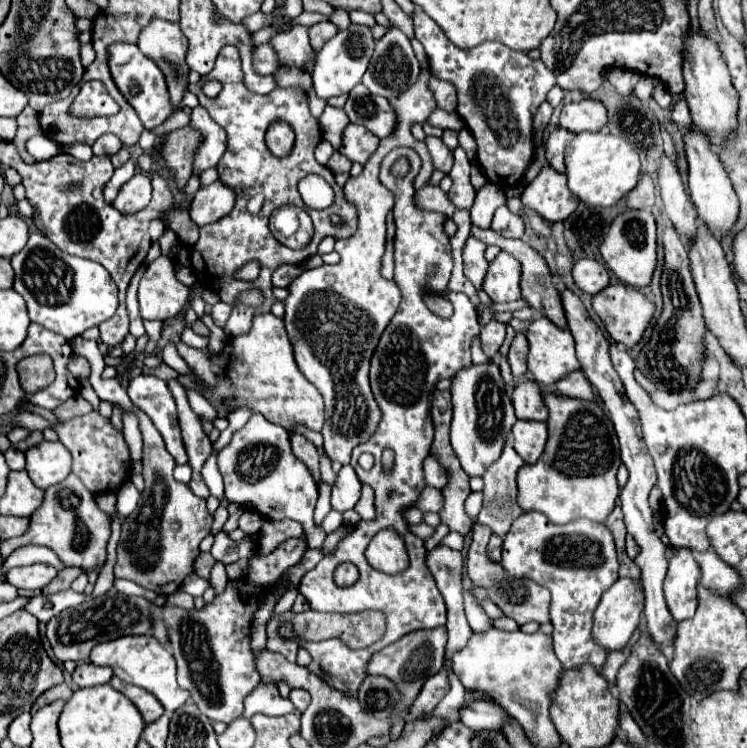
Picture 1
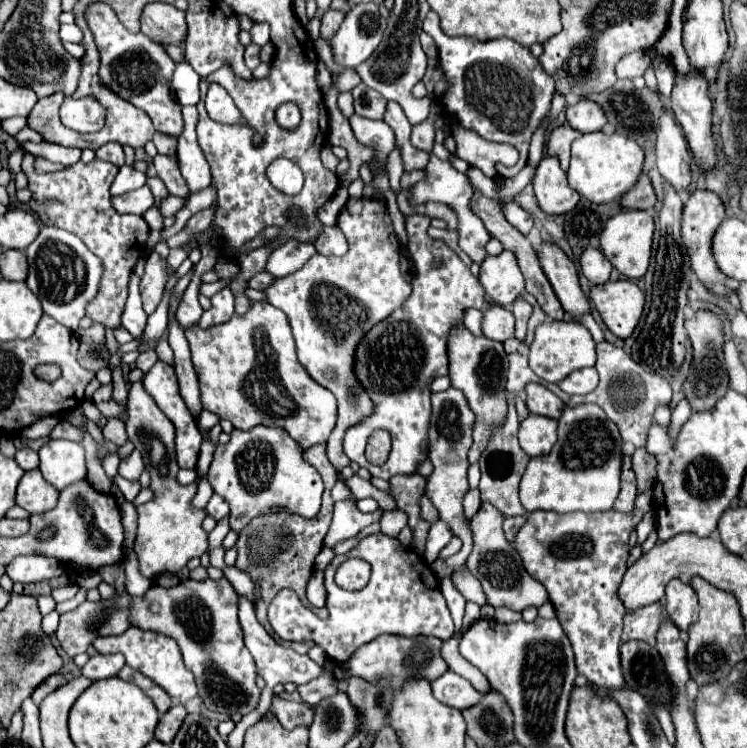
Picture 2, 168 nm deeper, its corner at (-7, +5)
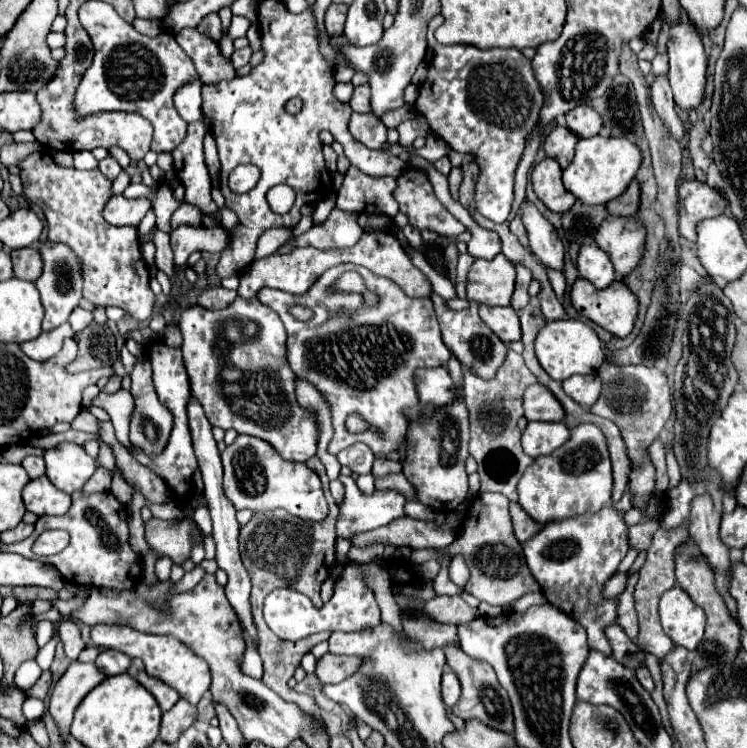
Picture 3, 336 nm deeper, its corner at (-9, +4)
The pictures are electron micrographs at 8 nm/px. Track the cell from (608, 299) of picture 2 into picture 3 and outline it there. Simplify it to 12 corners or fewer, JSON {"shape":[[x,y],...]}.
{"shape":[[579,278],[571,302],[619,338],[637,318],[637,296],[621,280],[599,290]]}

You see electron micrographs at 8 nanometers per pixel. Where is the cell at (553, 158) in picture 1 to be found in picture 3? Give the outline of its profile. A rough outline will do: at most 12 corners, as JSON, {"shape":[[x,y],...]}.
{"shape":[[555,126],[545,136],[545,154],[565,170],[571,164],[577,134]]}

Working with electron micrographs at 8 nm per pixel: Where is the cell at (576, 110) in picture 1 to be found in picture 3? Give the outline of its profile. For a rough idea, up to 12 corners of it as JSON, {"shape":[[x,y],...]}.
{"shape":[[581,104],[565,114],[565,124],[579,138],[599,134],[603,120]]}

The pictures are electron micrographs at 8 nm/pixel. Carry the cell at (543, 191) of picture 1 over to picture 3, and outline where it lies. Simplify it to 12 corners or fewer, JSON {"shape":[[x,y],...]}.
{"shape":[[553,158],[531,172],[533,190],[553,212],[567,212],[575,196],[561,182]]}

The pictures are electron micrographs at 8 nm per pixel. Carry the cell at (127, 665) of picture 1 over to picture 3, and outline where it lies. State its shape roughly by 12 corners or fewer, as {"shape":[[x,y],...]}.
{"shape":[[93,626],[91,640],[139,658],[197,704],[209,690],[209,666],[171,636]]}

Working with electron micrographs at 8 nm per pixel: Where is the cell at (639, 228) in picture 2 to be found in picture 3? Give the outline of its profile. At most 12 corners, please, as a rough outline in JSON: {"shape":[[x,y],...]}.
{"shape":[[607,216],[595,242],[623,278],[641,264],[647,230]]}

